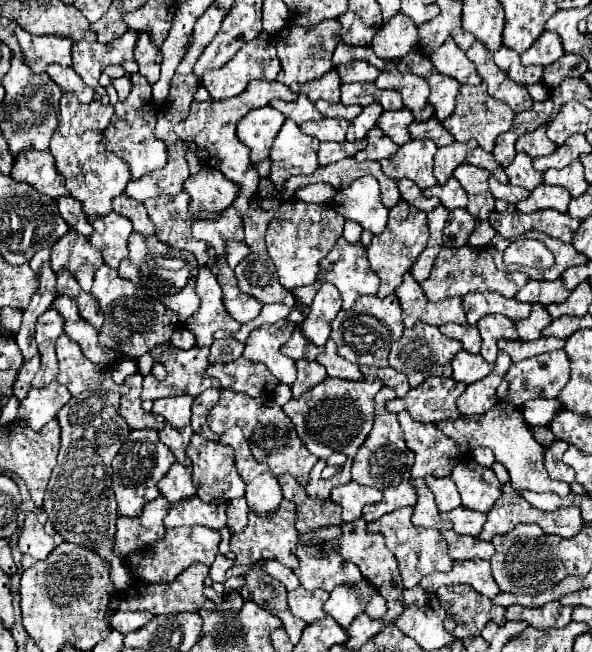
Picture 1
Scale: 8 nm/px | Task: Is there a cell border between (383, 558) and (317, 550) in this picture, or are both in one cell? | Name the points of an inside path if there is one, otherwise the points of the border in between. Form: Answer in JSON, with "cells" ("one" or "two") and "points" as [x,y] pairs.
{"cells":"two","points":[[340,526],[342,534],[338,539],[338,552],[345,561],[350,561],[357,565],[364,578]]}

